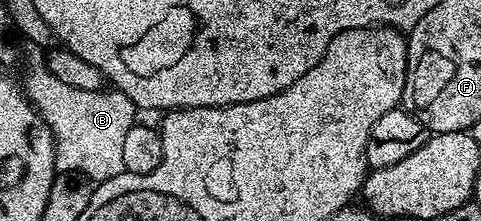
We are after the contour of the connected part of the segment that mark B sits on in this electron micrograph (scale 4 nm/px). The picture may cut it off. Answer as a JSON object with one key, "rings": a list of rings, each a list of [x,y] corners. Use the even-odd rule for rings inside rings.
{"rings":[[[30,49],[26,55],[26,72],[20,78],[20,86],[26,93],[31,105],[36,108],[38,115],[46,122],[52,137],[54,138],[54,170],[58,173],[73,173],[84,175],[91,181],[111,179],[124,172],[124,136],[128,129],[135,126],[136,108],[134,102],[122,91],[103,89],[89,91],[88,89],[75,89],[73,85],[67,85],[60,81],[46,68],[46,60],[43,52],[38,49]]]}

